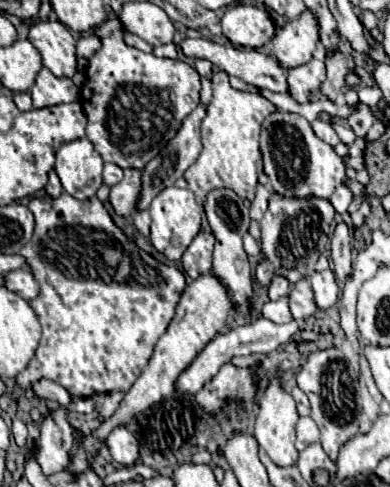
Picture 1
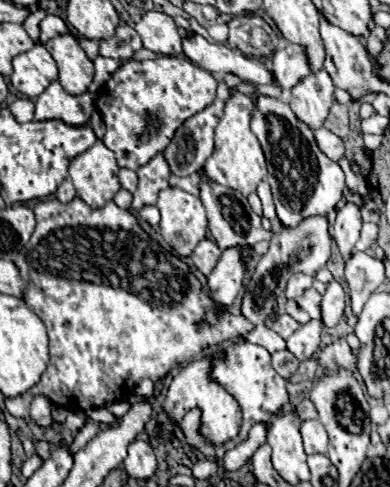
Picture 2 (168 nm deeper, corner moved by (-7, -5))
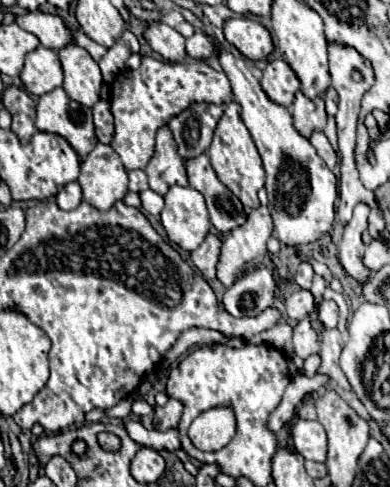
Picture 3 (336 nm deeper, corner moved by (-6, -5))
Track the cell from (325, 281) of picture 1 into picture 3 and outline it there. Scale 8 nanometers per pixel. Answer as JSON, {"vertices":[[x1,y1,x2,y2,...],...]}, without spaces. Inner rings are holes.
{"vertices":[[325,301,321,303,319,307,319,319,323,323,325,329,333,329,337,327,337,321,339,321,339,307,335,301]]}

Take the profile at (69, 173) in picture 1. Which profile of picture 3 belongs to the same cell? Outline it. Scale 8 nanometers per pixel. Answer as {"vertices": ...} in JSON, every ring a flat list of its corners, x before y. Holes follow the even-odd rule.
{"vertices":[[97,143,81,163,81,175,77,181,83,189,83,199,99,211,107,211,127,193,125,167,111,145,103,143]]}

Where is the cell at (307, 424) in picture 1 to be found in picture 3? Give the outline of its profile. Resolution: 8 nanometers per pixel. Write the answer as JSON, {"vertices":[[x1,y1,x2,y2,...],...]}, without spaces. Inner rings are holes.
{"vertices":[[297,419,293,425,293,443,295,449,311,461,325,461,327,455,327,437,319,421]]}

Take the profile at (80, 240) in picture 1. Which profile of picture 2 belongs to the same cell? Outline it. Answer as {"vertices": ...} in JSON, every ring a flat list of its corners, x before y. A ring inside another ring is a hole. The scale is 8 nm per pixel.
{"vertices":[[46,197,42,199,36,207,34,207,34,215,36,215,36,229,30,237,30,241,22,247,22,251,16,255,14,265,18,267,22,279,26,281,26,291,24,291,24,303,42,319,42,323,48,329,48,339,50,339,50,363,42,375,42,379,24,395,14,397,14,399,6,399,6,411,10,415,14,415,16,419,28,419,30,415,30,403,36,395,44,395,46,399,50,399,54,405,64,407,68,411,88,411,88,409,96,409,96,407,106,407,114,401,122,401,128,399,134,393,134,387,140,379,148,377,152,381,162,379,164,375,168,375,172,369,188,363,190,359,198,357,204,347,214,347,220,345,224,341,232,341,238,335,246,335,254,329,254,325,244,317,244,315,232,315,226,309,218,309,212,301,212,297,208,295,208,291,204,289,204,285,196,279,196,275,190,271,190,267,176,257,174,253,166,251,164,247,160,247,136,221,136,217,126,211,120,209,114,201,106,203,102,209,92,209,90,205,86,205,80,197,72,199,70,203,60,203,56,197]]}

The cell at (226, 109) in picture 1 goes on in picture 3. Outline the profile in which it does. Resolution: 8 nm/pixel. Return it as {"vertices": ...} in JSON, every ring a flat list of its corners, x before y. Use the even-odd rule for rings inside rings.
{"vertices":[[231,101,225,105,225,113,217,123,215,129,215,137,211,147,207,149,207,157,211,159,211,165,219,177,219,181,229,187,245,207,259,207,259,199,257,199,257,191,265,185,265,171,261,165,261,157,257,153,257,147,245,127,245,123,241,121,239,115,239,103]]}

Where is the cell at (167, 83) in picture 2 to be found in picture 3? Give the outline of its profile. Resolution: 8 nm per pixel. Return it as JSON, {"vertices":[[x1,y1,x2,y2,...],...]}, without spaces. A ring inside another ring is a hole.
{"vertices":[[143,57,139,69,119,73,111,83,111,113,115,117,115,135,111,147,121,157,123,167,143,169,153,157,155,135,175,115,193,103,225,105,231,101,231,85,225,73,215,71,203,61,169,63,153,57]]}

